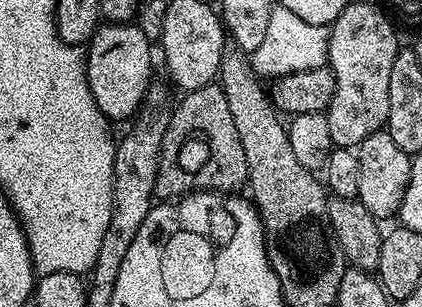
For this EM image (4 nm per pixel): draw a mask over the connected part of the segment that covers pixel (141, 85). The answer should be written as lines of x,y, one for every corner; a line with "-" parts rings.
128,22
128,23
102,23
100,27
97,29
97,33
93,36
93,39
89,41
87,45
87,55
85,57
85,65
87,66
87,82
91,86
91,94
95,98
95,102
97,103
97,108
101,113
105,115
110,121
116,122
116,120
125,120
128,116
133,116
137,112
137,107
142,103
143,105
146,103
149,89
151,87
151,81
153,79
153,56
155,60
155,48
151,41
144,36
143,30
137,27
136,23

